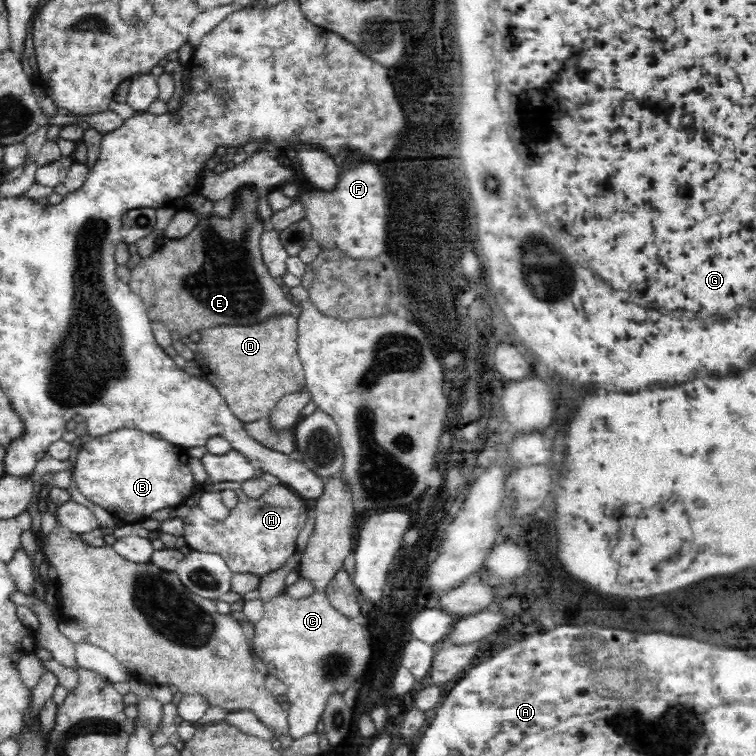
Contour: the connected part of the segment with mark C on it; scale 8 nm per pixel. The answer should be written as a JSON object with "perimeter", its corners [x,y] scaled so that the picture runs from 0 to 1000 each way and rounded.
{"perimeter":[[[377,782],[362,787],[354,796],[348,798],[349,815],[337,825],[335,860],[340,869],[352,880],[360,894],[373,899],[381,921],[380,940],[381,964],[386,979],[418,970],[418,958],[425,951],[433,934],[437,918],[451,917],[466,907],[471,897],[484,889],[484,881],[492,870],[492,854],[481,844],[481,831],[460,820],[450,812],[434,795],[431,784],[415,784],[405,791],[384,790]]]}

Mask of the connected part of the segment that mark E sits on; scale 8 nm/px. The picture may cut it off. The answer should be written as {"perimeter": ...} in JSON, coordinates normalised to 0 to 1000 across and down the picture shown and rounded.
{"perimeter":[[[331,246],[319,247],[315,250],[312,272],[302,288],[288,288],[282,282],[267,286],[243,315],[220,315],[214,328],[205,327],[197,340],[173,356],[171,382],[187,394],[198,426],[212,425],[222,438],[249,446],[257,439],[265,440],[286,431],[336,431],[370,415],[394,418],[398,414],[396,406],[382,397],[381,389],[365,374],[347,344],[344,315],[351,300],[337,282],[339,266]]]}

